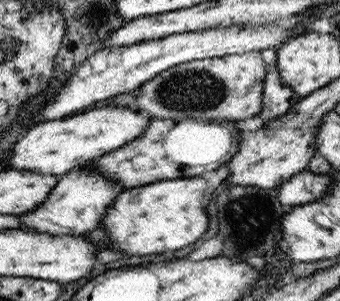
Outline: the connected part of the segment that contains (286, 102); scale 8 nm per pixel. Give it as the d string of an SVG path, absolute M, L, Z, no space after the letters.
M268 66L264 79L262 112L258 115L264 123L274 120L288 113L301 98L294 89L284 85L278 67Z

